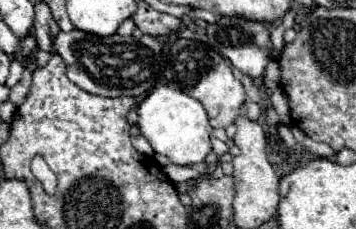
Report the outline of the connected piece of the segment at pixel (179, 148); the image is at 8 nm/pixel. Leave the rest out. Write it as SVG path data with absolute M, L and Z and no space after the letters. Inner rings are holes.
M157 86L141 104L137 126L141 134L149 140L153 150L161 156L167 156L173 164L191 166L199 164L211 152L211 126L203 104L179 90L169 86Z

